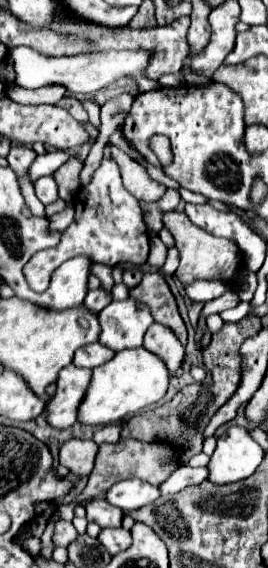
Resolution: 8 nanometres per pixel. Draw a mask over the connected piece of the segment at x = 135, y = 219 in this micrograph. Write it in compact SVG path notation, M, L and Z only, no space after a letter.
M104 158L100 168L94 172L92 180L78 190L74 198L76 220L62 232L62 240L56 248L38 252L24 266L24 276L32 290L41 293L49 286L53 271L68 258L84 254L92 262L102 262L114 266L118 262L144 264L148 258L148 228L144 222L144 212L140 202L124 188L120 170L114 158Z

